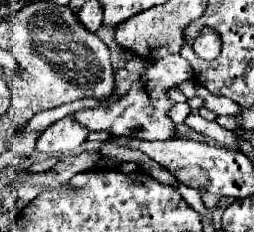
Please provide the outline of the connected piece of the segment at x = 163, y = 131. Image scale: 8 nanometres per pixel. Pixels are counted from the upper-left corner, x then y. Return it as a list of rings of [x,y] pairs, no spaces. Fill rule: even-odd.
[[[180,53],[176,55],[166,55],[154,63],[150,63],[148,73],[132,85],[130,93],[124,95],[120,101],[112,103],[110,107],[100,107],[100,109],[82,109],[74,113],[74,119],[78,119],[82,125],[86,125],[92,131],[104,129],[112,135],[122,135],[122,137],[132,137],[132,139],[172,139],[174,135],[174,123],[166,115],[170,109],[172,101],[166,95],[166,89],[176,87],[180,81],[186,81],[192,77],[192,67],[190,61],[184,59]]]

